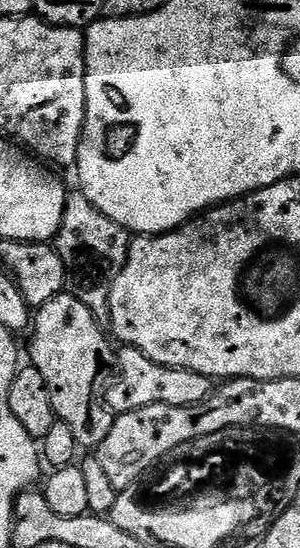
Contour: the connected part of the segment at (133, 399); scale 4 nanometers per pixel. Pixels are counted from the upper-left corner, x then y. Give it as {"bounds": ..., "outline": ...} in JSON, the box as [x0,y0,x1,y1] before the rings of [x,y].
{"bounds":[106,347,212,415],"outline":[[[122,347],[116,353],[116,376],[106,392],[106,402],[111,413],[117,415],[136,411],[156,403],[168,403],[172,407],[199,405],[212,392],[211,378],[191,369],[170,369],[166,365],[148,359],[138,349]]]}

